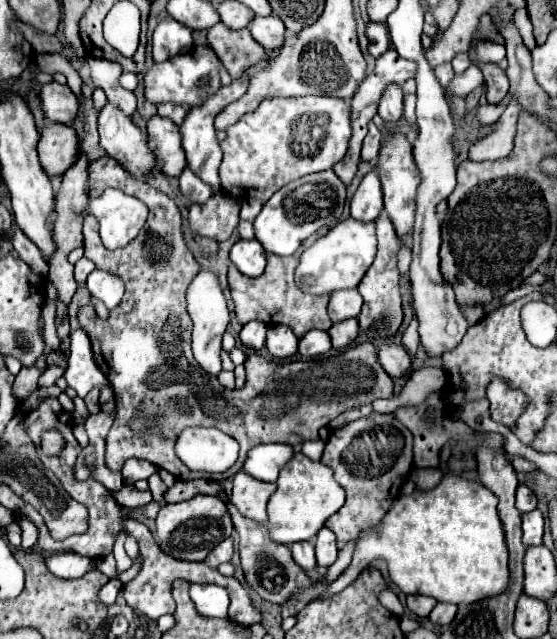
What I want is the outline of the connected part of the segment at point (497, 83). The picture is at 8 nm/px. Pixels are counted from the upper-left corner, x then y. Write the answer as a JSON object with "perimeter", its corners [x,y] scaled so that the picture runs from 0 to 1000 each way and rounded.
{"perimeter":[[[860,97],[860,106],[864,106],[864,113],[871,119],[871,131],[874,131],[874,160],[899,163],[914,144],[914,125],[910,125],[907,113],[896,103],[871,100],[871,97]]]}

